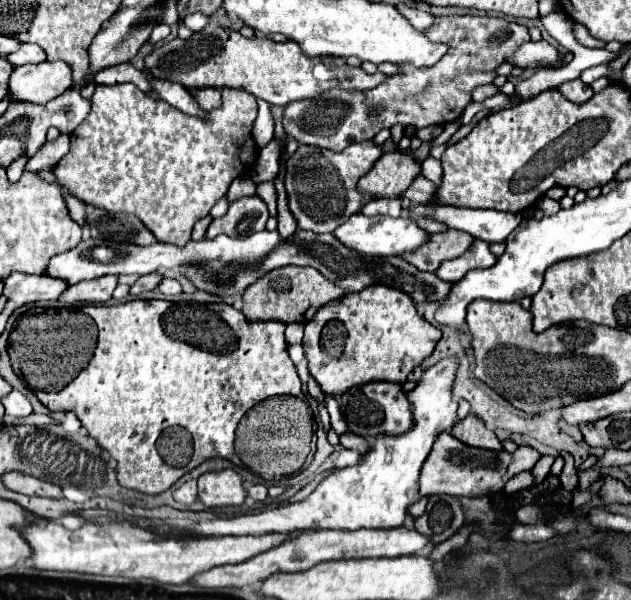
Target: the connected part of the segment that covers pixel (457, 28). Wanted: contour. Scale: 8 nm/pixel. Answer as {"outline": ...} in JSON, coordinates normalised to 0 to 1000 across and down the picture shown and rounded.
{"outline":[[[689,27],[689,37],[683,47],[670,53],[683,70],[702,70],[712,77],[708,90],[680,113],[658,113],[651,103],[629,107],[639,113],[639,123],[623,123],[613,127],[597,147],[588,147],[582,153],[550,153],[550,150],[518,150],[518,157],[509,157],[506,163],[496,163],[493,170],[461,170],[452,180],[448,190],[448,210],[455,227],[468,230],[474,240],[493,240],[506,247],[518,247],[528,253],[540,253],[553,240],[575,237],[591,230],[601,217],[620,213],[626,207],[639,210],[655,210],[661,217],[677,213],[677,210],[693,210],[693,207],[712,207],[731,197],[734,183],[746,170],[746,153],[750,147],[762,140],[778,140],[788,127],[788,113],[803,103],[816,90],[816,83],[829,73],[838,70],[838,53],[835,43],[826,43],[819,37],[803,37],[797,30],[778,30],[778,27]]]}

